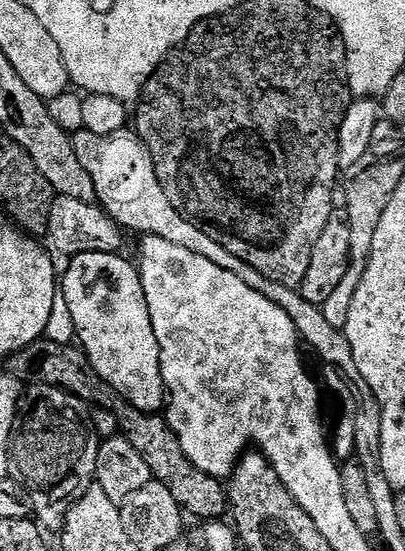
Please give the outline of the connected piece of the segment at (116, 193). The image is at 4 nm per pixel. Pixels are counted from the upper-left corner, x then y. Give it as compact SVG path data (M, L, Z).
M83 129L73 134L72 140L81 166L85 167L90 178L93 179L98 203L118 222L121 228L128 233L139 232L138 234L143 236L165 238L165 242L173 242L173 246L185 246L185 250L193 250L197 254L209 258L209 262L217 262L217 266L237 274L249 286L253 286L259 292L264 292L270 300L283 307L293 318L302 343L306 347L308 344L324 360L327 368L351 366L353 360L349 360L351 347L347 341L346 331L329 326L329 321L326 320L320 305L305 302L303 295L296 289L269 282L261 274L257 274L257 270L253 270L248 264L243 264L241 258L237 258L233 254L229 254L229 250L217 246L217 242L213 242L213 238L209 234L205 234L200 228L193 226L191 220L185 219L175 209L173 202L169 202L169 194L165 194L165 190L157 178L153 158L138 132L124 130L113 135L99 135Z

